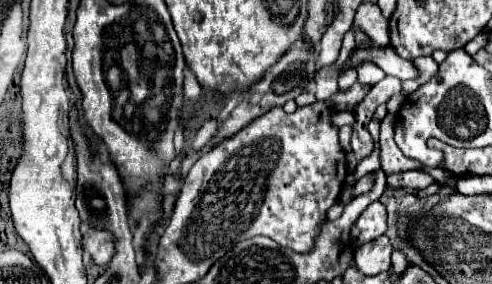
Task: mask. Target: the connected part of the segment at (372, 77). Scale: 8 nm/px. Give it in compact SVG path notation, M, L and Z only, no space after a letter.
M371 61L359 63L357 73L359 73L359 81L361 81L363 85L371 85L371 87L373 87L377 81L381 81L381 79L385 77L385 73L381 71L381 67L377 67L377 65L371 63Z

